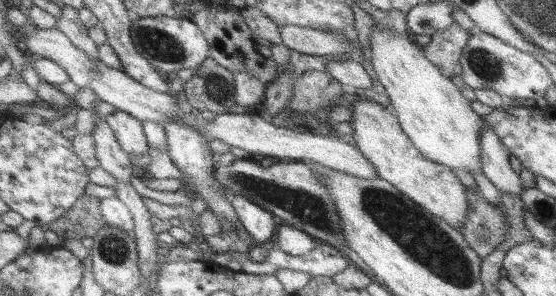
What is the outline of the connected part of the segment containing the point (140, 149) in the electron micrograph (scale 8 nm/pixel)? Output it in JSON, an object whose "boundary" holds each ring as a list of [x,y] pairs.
{"boundary":[[[122,110],[105,118],[132,159],[146,157],[151,147],[148,137],[146,137],[146,131],[144,131],[144,122]]]}

